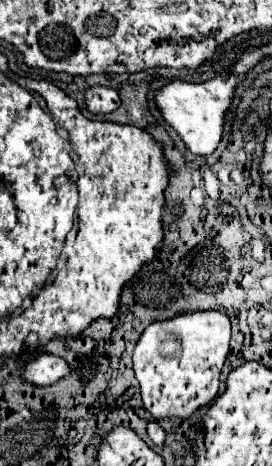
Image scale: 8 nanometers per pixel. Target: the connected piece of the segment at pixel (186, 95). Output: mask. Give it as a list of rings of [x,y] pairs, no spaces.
[[[239,59],[228,76],[214,76],[214,78],[210,78],[206,82],[198,82],[198,84],[174,80],[156,92],[154,102],[156,102],[162,118],[176,130],[176,134],[184,140],[186,148],[192,154],[208,156],[216,150],[218,142],[222,140],[222,120],[230,106],[234,86],[244,78],[244,70],[248,70],[252,66],[254,64],[250,64],[250,62],[246,64],[244,60]]]

